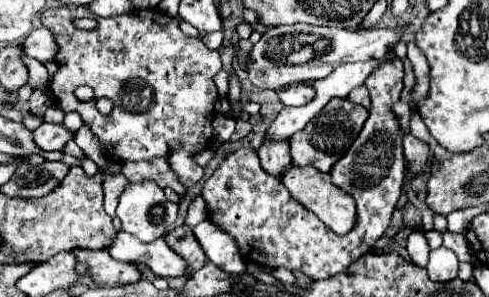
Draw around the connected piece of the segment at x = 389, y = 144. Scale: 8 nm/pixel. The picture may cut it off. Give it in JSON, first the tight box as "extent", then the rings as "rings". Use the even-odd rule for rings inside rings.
{"extent":[202,59,406,281],"rings":[[[400,59],[380,63],[366,79],[372,107],[360,135],[346,155],[332,167],[332,181],[356,199],[356,225],[346,235],[332,233],[318,217],[296,203],[280,179],[264,173],[256,151],[238,149],[230,153],[214,175],[204,183],[202,197],[208,205],[208,219],[228,233],[246,263],[266,265],[270,269],[284,267],[300,271],[318,281],[344,271],[352,261],[372,251],[374,243],[390,225],[394,207],[402,193],[406,177],[406,157],[402,153],[402,135],[390,105],[400,99],[404,65]]]}

